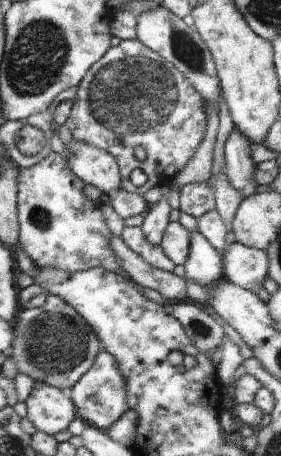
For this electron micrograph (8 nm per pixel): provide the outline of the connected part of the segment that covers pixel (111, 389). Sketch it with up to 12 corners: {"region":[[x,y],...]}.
{"region":[[99,351],[68,392],[86,425],[108,431],[128,410],[118,362]]}

